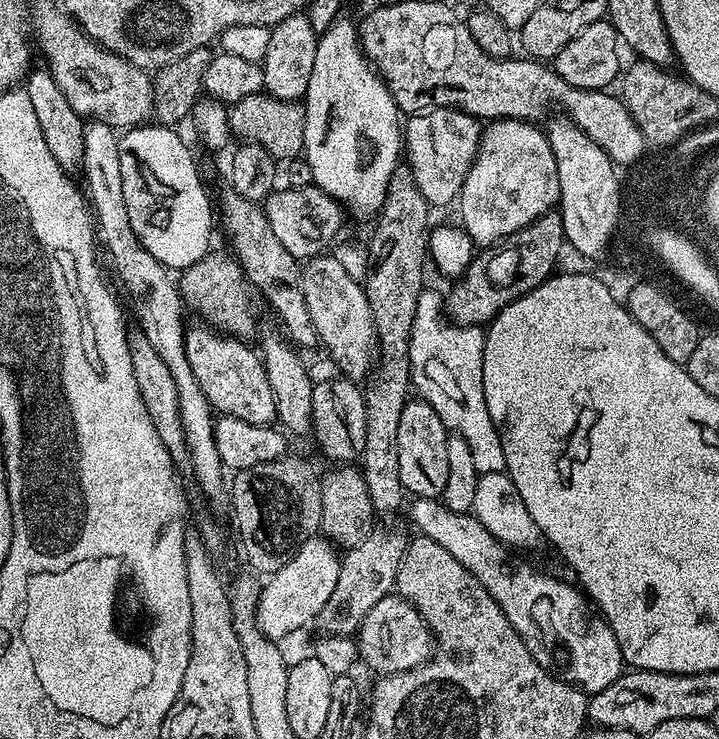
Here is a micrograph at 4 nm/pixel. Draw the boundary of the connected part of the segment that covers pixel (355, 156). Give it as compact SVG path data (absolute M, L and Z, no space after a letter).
M347 18L335 20L330 30L319 33L314 71L310 73L310 86L302 103L306 118L302 156L310 162L313 185L333 196L349 213L375 217L386 198L390 174L402 160L402 113L385 86L384 79L364 55L357 25L351 24Z

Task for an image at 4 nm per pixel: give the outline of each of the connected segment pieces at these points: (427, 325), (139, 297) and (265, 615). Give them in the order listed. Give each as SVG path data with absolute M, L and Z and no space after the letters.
M425 290L418 298L418 310L408 339L410 384L415 395L434 406L434 414L442 418L449 433L468 440L474 470L482 476L502 472L506 466L500 431L490 418L490 410L486 410L486 394L482 390L484 333L485 329L480 326L464 328L449 322L442 315L442 296Z
M89 119L84 125L84 141L82 142L82 173L84 172L84 182L86 194L90 203L90 211L94 217L94 227L98 233L99 243L106 251L112 255L112 264L116 267L116 276L120 279L122 287L128 291L128 296L132 299L132 308L130 304L130 312L140 319L138 331L146 334L146 339L150 341L150 346L154 346L154 350L158 350L158 358L162 358L162 362L166 362L167 369L170 370L171 377L178 386L178 406L180 407L180 417L182 418L182 426L186 434L186 442L190 450L190 458L192 459L191 475L196 476L196 484L200 487L200 492L212 504L220 504L229 499L230 484L224 475L226 469L218 456L218 446L214 446L214 409L209 404L206 394L202 394L202 386L198 386L198 382L194 378L194 370L190 370L190 362L186 362L186 346L184 345L184 333L186 331L186 323L184 324L184 312L186 313L186 305L184 297L180 294L177 281L172 280L173 273L162 263L158 262L158 258L154 254L150 254L142 246L142 242L138 242L138 234L134 234L134 226L130 226L130 213L126 211L126 197L122 194L122 162L118 158L118 146L120 145L120 136L117 129L104 124L101 120Z
M315 536L299 547L286 566L282 566L269 577L261 587L259 605L256 607L256 621L264 636L280 642L282 638L309 626L315 621L335 583L338 582L338 570L341 557L337 547L327 537Z

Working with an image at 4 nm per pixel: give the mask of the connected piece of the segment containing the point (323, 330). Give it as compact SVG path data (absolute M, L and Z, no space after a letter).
M332 254L312 257L301 267L300 277L306 310L310 310L310 322L314 322L322 348L324 344L333 362L340 367L339 375L353 382L367 381L378 360L378 341L363 283L356 280Z

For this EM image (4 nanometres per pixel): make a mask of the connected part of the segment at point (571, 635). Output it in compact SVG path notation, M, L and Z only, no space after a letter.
M416 498L411 501L412 520L416 523L416 532L428 536L438 546L450 550L482 586L498 602L502 614L514 626L514 630L523 638L524 643L536 646L540 640L540 627L544 624L544 596L549 596L548 620L552 624L576 624L564 632L564 644L572 655L571 683L585 693L591 694L598 690L606 690L610 682L614 682L625 671L626 665L622 658L622 650L618 646L618 638L614 638L614 630L605 624L603 619L595 618L589 624L588 612L584 609L585 595L579 587L567 584L564 580L555 580L544 572L535 572L532 568L516 568L511 572L504 565L505 545L478 522L478 518L468 512L450 512L439 499Z

